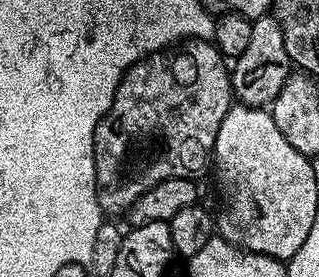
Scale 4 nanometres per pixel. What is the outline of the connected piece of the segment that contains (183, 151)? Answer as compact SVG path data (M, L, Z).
M194 39L188 42L185 42L183 45L177 46L175 49L169 50L167 53L164 51L156 51L153 55L147 55L146 58L140 59L131 69L124 72L124 80L118 85L118 89L114 93L114 101L110 105L110 109L102 117L102 121L96 127L96 132L94 133L94 161L96 162L96 192L98 193L98 201L100 202L100 210L105 216L116 217L112 215L123 216L130 208L132 208L138 200L142 198L146 192L153 187L158 185L162 181L167 179L192 179L196 177L196 174L203 169L204 166L211 164L214 159L214 152L216 149L216 138L218 137L218 129L222 125L222 117L226 117L226 113L234 105L234 96L232 94L232 77L230 74L229 64L226 62L223 55L221 55L219 49L216 48L215 42L205 41L202 39Z

